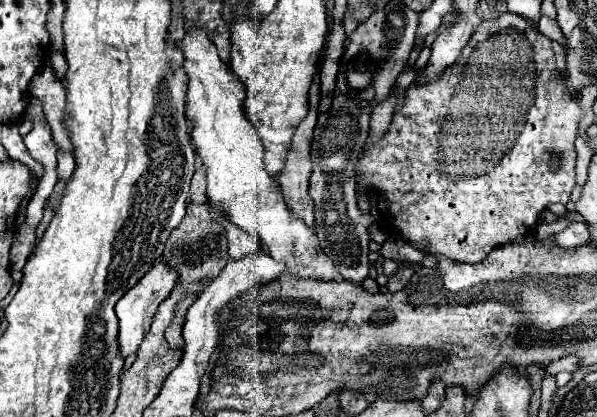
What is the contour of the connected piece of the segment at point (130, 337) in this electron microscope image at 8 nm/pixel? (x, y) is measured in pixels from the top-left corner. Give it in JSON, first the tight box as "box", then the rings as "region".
{"box":[116,262,178,356],"region":[[[160,262],[132,290],[128,290],[118,300],[118,304],[116,304],[116,316],[120,320],[118,340],[120,340],[120,350],[122,350],[124,356],[128,356],[128,354],[132,354],[132,352],[138,350],[140,342],[144,340],[144,336],[150,330],[152,318],[156,314],[156,308],[160,306],[160,302],[164,302],[168,298],[168,294],[174,290],[176,282],[178,282],[178,272],[174,272],[174,268],[170,268],[166,262]]]}

